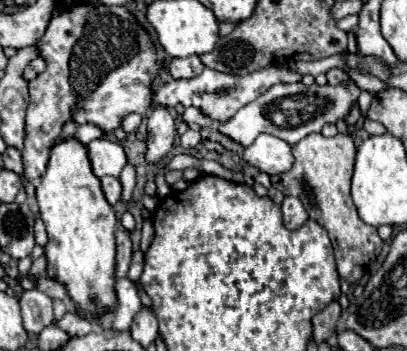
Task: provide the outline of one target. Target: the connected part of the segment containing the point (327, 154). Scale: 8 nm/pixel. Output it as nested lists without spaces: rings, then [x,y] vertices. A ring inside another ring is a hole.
[[[312,133],[292,147],[294,165],[288,173],[274,175],[272,185],[284,195],[296,195],[302,199],[310,219],[318,221],[330,235],[338,273],[346,283],[358,283],[374,265],[382,251],[384,241],[376,233],[376,227],[366,225],[352,203],[350,179],[354,173],[356,147],[350,135],[338,133],[336,137],[324,137]]]

